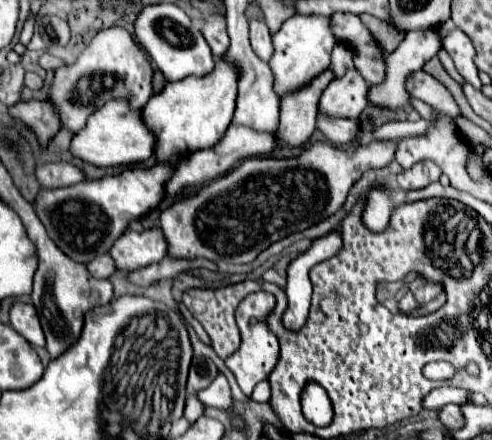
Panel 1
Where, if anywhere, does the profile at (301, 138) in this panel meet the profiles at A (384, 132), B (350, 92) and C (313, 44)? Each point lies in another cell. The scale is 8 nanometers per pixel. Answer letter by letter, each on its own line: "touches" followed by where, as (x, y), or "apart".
A: apart
B: touches (323, 92)
C: touches (306, 83)

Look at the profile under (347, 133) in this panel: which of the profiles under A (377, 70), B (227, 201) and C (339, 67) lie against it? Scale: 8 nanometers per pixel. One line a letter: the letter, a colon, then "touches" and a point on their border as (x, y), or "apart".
A: apart
B: touches (333, 143)
C: apart

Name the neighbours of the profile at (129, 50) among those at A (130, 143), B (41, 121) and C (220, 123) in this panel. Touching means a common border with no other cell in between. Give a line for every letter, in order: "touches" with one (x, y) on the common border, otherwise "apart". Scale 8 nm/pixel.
A: touches (104, 103)
B: touches (56, 110)
C: touches (147, 102)

